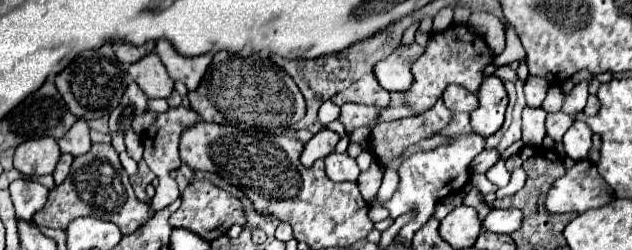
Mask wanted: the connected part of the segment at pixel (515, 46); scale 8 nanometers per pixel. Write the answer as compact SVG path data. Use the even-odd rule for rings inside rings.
M506 27L506 49L504 49L504 53L500 53L500 55L496 55L494 57L494 61L492 61L492 65L506 65L506 63L514 63L514 61L518 61L520 63L520 67L518 67L518 77L520 79L528 79L528 67L526 67L526 53L524 53L524 47L522 47L522 43L520 43L520 39L518 39L518 35L512 31L512 27Z

